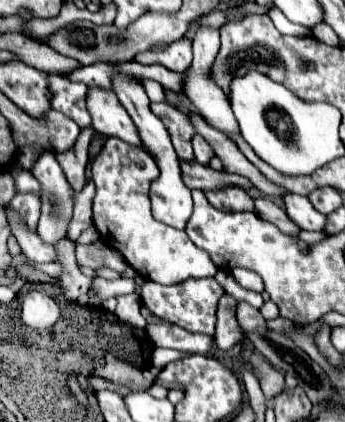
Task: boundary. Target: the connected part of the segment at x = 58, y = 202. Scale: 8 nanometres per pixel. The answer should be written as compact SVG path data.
M43 151L31 165L33 177L39 179L43 187L43 207L41 207L41 219L39 225L49 225L49 227L39 227L37 225L37 235L47 243L55 245L59 239L55 239L55 233L49 233L49 229L61 229L61 239L65 237L65 227L71 215L71 199L69 199L69 183L55 159L53 153Z

